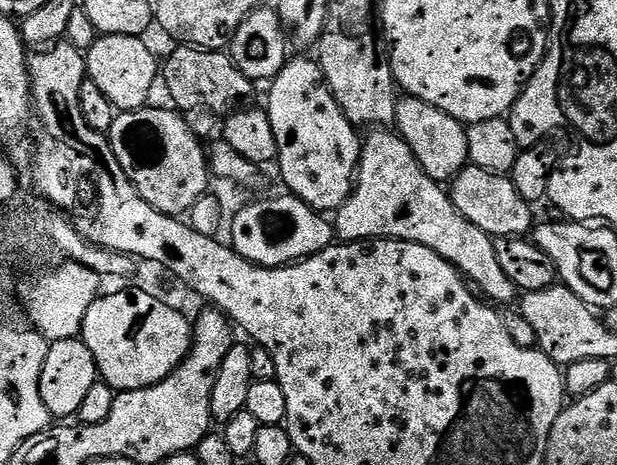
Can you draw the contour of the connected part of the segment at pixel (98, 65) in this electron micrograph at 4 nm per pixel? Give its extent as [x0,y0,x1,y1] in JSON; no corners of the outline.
[86,35,158,112]

